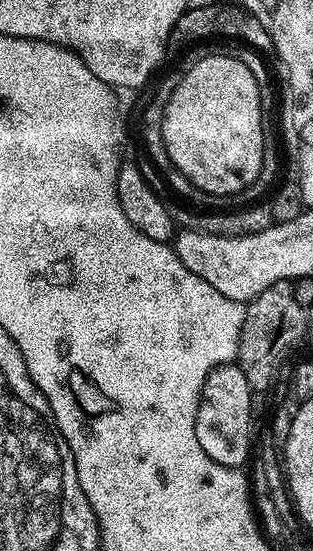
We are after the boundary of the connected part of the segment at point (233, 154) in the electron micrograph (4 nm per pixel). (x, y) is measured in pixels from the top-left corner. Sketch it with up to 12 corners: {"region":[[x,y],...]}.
{"region":[[228,54],[181,74],[167,155],[196,189],[263,168],[263,92]]}

